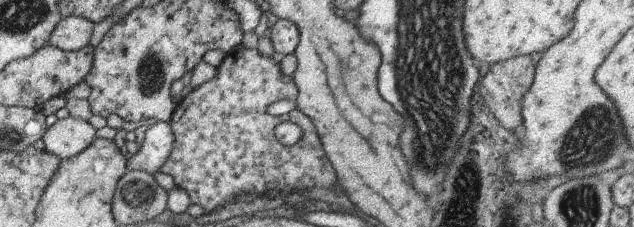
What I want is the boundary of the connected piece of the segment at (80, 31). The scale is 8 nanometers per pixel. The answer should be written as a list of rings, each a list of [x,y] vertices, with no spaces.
[[[79,16],[62,17],[49,36],[47,45],[64,52],[72,52],[87,46],[93,24]]]

